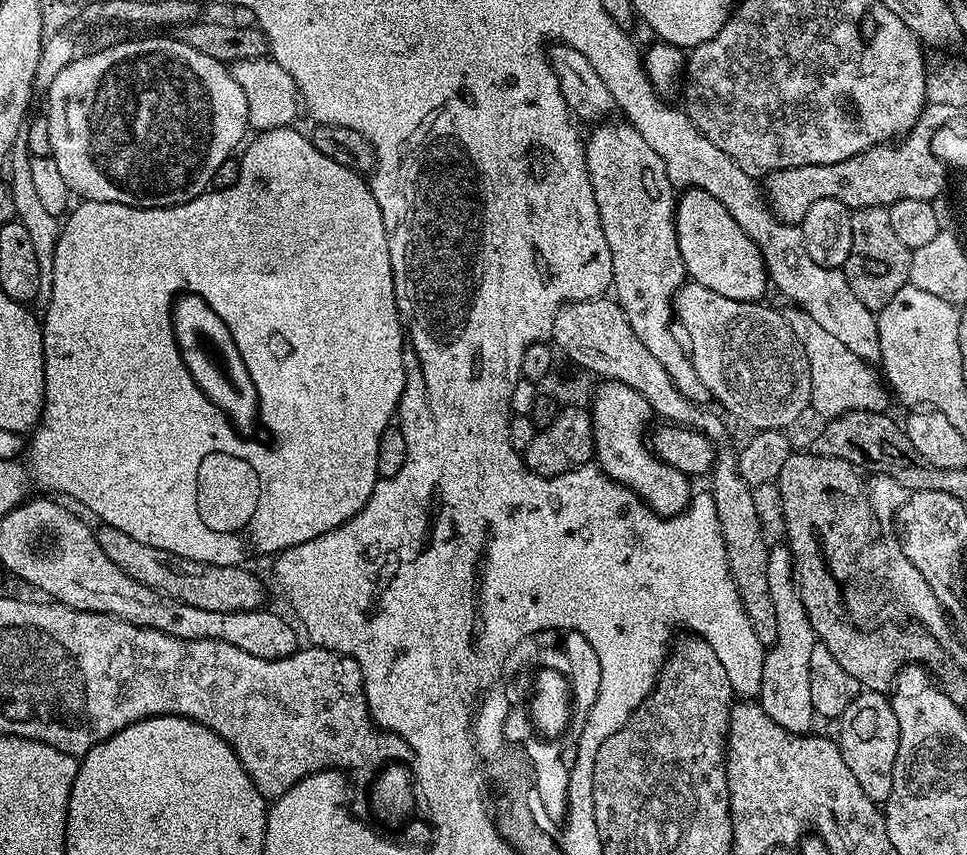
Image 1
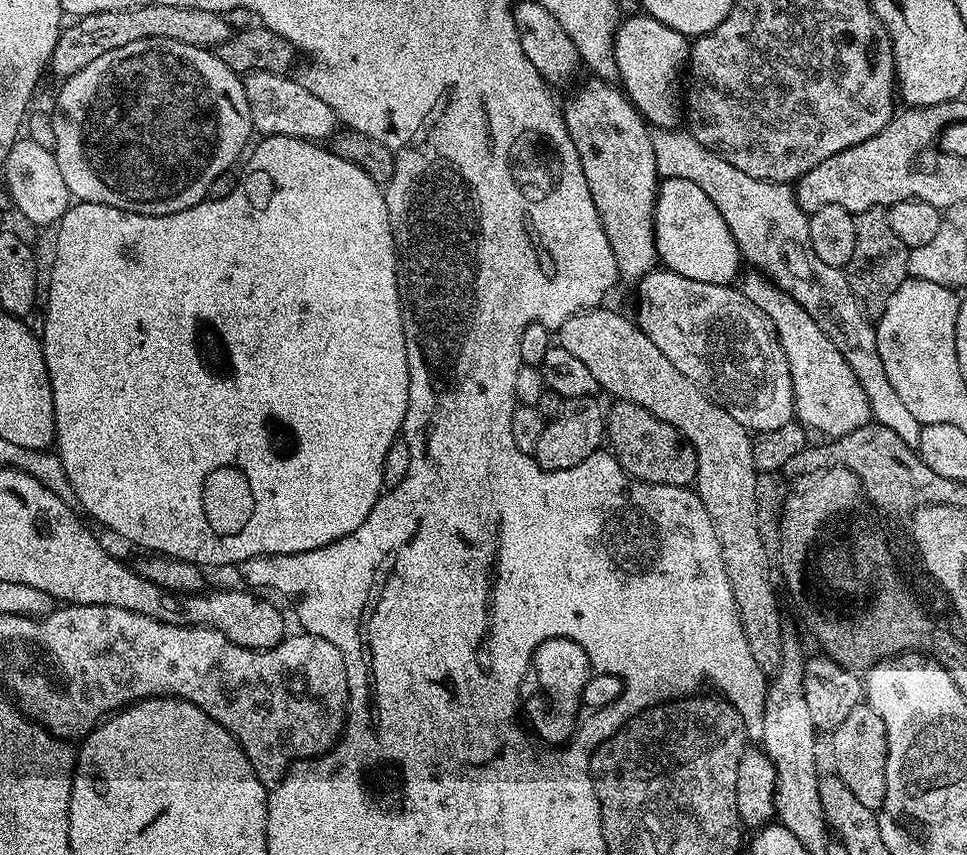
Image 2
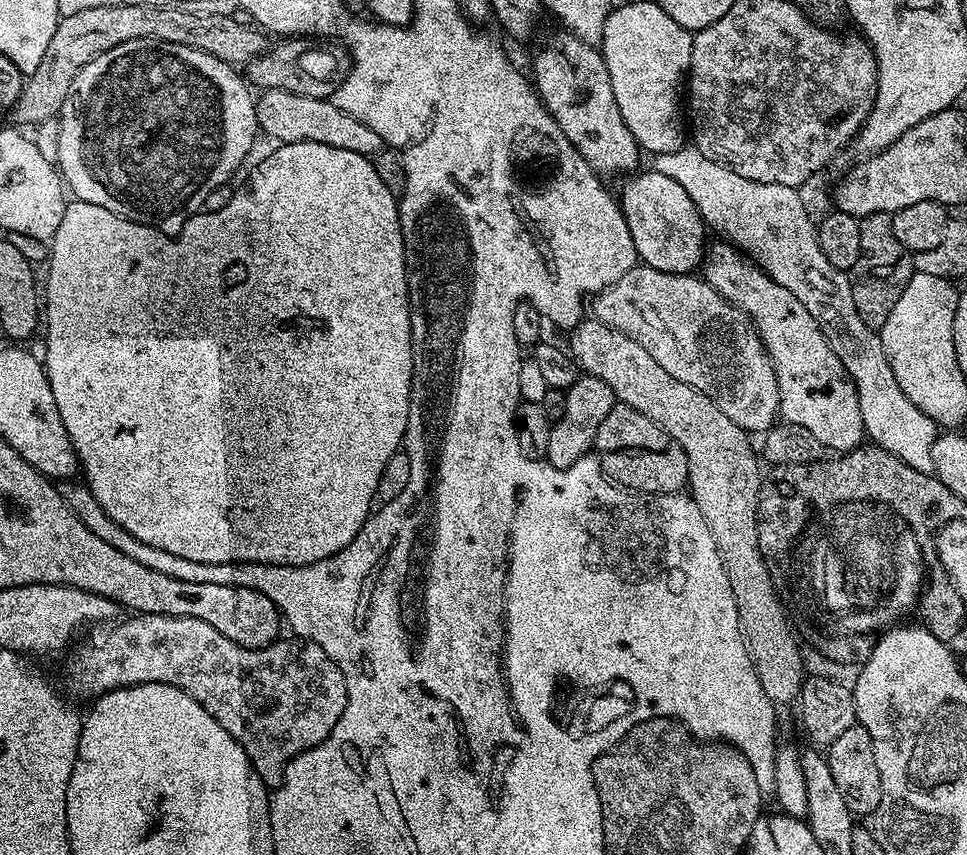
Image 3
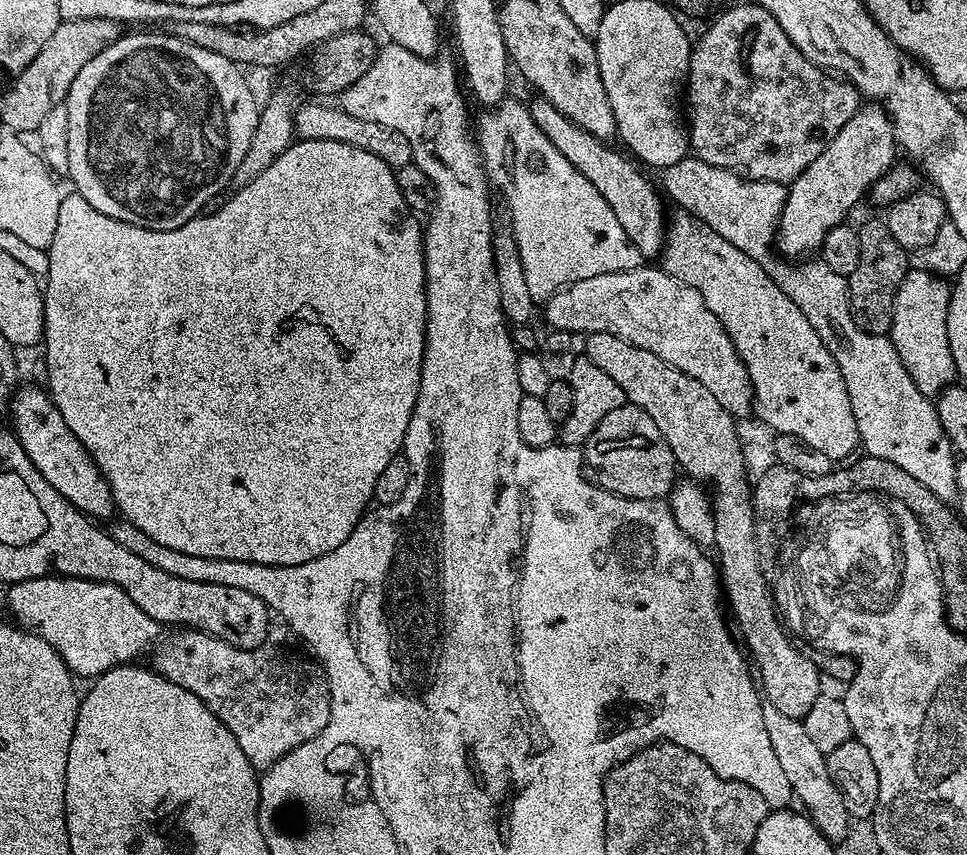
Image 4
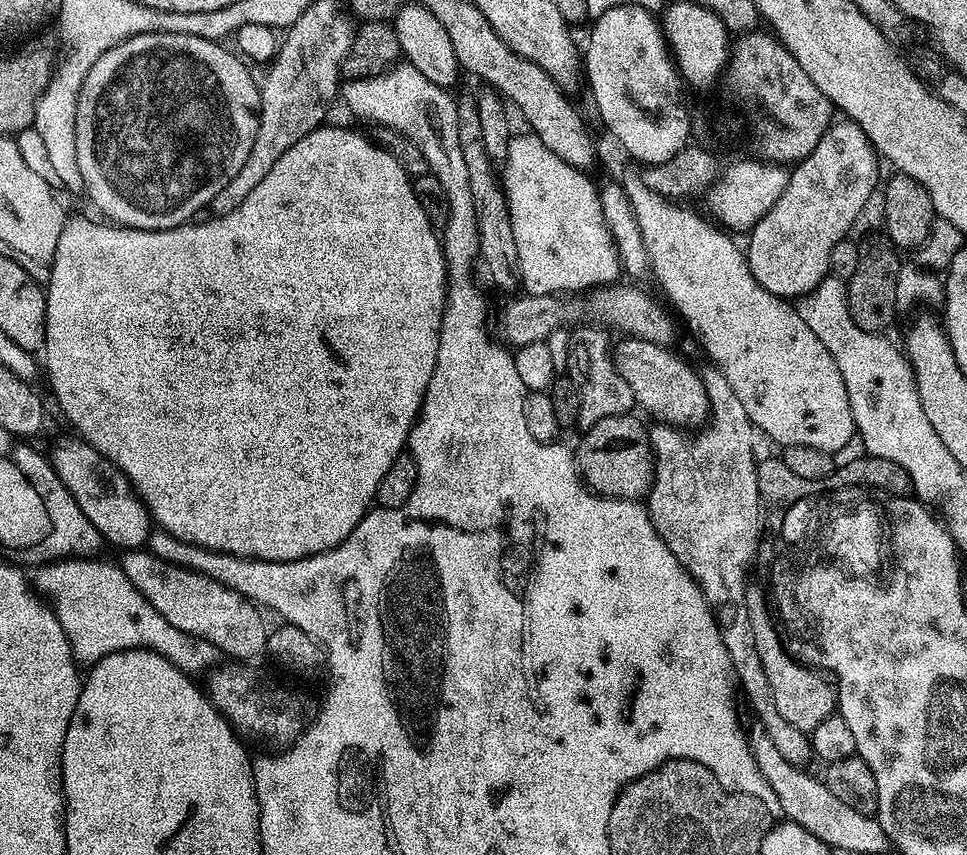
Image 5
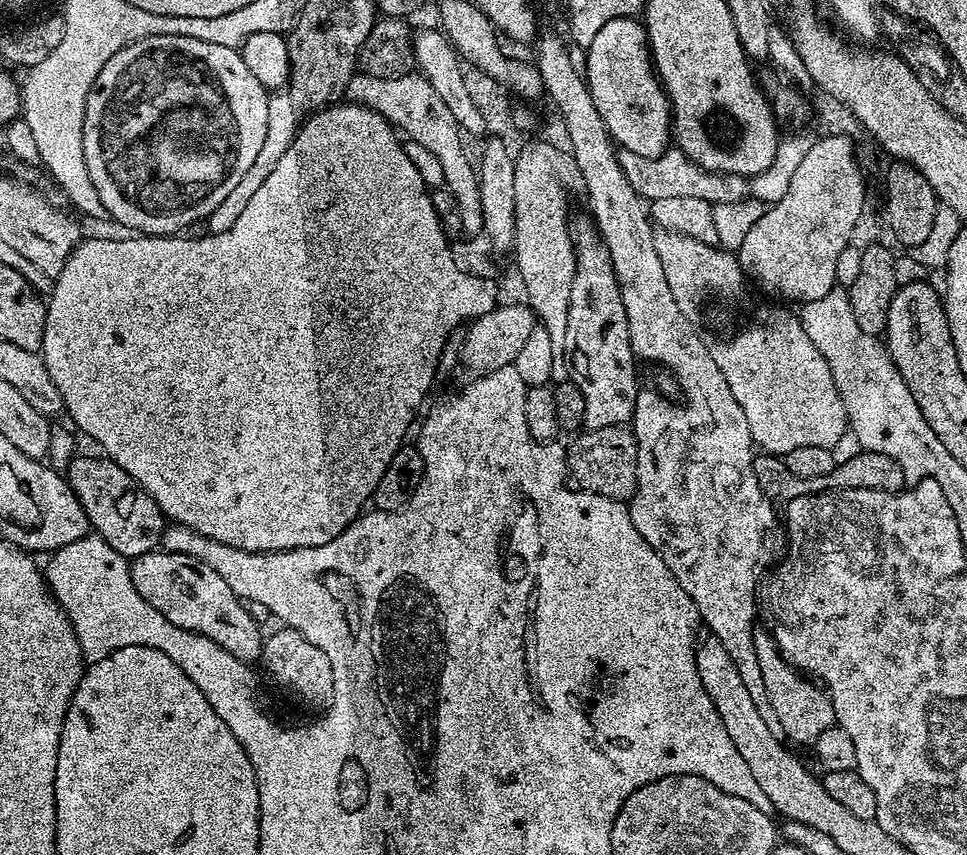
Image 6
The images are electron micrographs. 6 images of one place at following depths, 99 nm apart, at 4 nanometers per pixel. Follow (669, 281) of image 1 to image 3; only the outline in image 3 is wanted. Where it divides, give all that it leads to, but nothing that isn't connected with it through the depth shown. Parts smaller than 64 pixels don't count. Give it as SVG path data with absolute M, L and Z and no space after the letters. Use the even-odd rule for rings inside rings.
M567 30L559 31L545 38L532 60L530 76L540 101L591 171L593 168L600 176L621 177L635 173L641 167L642 149L622 122L601 49Z

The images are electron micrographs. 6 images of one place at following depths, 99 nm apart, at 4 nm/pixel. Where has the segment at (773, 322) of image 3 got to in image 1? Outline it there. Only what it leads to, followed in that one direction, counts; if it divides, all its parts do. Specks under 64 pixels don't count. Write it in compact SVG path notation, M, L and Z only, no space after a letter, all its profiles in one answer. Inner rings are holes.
M788 306L783 309L786 322L790 330L800 340L804 353L808 359L810 370L810 390L812 391L811 411L817 412L823 418L841 416L854 410L866 410L867 412L887 413L890 392L882 379L881 373L869 361L858 358L838 338L834 338L806 310L795 306ZM874 368L874 369L872 369ZM876 371L876 372L875 372Z

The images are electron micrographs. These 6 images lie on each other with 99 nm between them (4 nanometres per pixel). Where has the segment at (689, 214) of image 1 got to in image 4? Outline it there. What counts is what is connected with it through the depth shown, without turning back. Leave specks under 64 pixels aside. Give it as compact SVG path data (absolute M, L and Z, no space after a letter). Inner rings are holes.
M536 98L536 101L531 101L530 107L534 122L538 122L538 130L542 130L542 134L546 134L546 138L550 138L554 146L558 146L558 151L566 157L566 162L570 162L570 166L574 166L574 170L578 170L578 174L582 174L582 178L586 178L586 182L590 182L590 186L598 190L607 211L618 218L618 226L626 230L626 238L640 252L641 257L659 257L664 247L666 212L664 216L664 204L660 201L655 186L639 172L641 169L631 159L624 160L623 151L615 152L608 148L612 146L605 141L596 140L581 128L575 128L548 100Z

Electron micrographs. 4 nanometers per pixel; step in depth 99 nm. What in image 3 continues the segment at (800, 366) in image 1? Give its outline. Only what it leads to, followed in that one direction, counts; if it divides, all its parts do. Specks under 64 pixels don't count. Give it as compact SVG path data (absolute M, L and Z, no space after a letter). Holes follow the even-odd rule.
M647 266L634 267L622 274L618 282L591 297L590 316L626 334L626 338L634 338L634 342L638 342L638 346L642 346L642 350L646 350L646 354L650 354L650 358L654 358L654 362L666 370L666 374L706 394L706 398L710 398L714 406L718 406L718 410L730 418L730 422L745 432L763 434L777 423L780 415L778 378L762 338L752 324L752 317L722 298L722 294L699 275L670 274Z

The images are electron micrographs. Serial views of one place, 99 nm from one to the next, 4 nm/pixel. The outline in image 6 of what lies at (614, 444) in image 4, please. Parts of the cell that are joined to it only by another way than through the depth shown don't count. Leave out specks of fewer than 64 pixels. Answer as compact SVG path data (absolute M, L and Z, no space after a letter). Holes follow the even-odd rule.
M606 426L581 431L566 448L566 468L583 491L611 500L631 501L636 489L636 439L628 426Z

